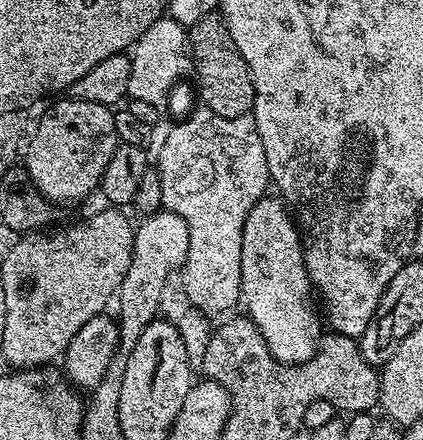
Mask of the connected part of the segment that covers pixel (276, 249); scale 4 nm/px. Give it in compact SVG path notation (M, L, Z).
M264 196L245 220L241 236L241 302L247 305L246 317L261 332L276 360L298 364L315 355L321 337L321 314L315 311L317 298L305 264L301 231L290 209L278 197Z

